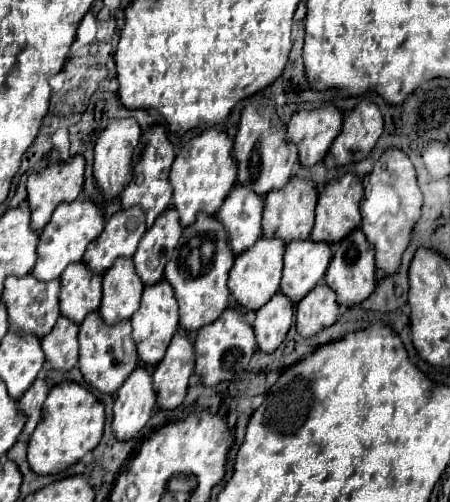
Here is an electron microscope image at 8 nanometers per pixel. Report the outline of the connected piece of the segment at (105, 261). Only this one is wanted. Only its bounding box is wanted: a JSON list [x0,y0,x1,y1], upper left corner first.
[84,207,146,275]

